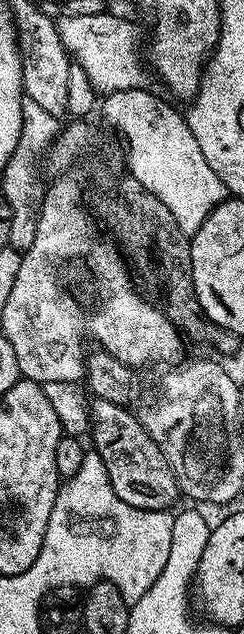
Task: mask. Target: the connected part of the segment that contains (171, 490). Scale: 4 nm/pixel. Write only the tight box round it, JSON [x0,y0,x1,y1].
[90,398,179,511]

